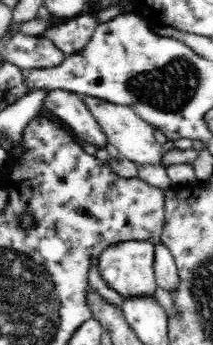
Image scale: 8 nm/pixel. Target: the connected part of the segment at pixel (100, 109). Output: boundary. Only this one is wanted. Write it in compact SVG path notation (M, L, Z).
M84 97L83 101L98 120L100 127L106 134L107 141L118 149L121 157L126 157L133 161L138 167L140 165L159 165L164 163L164 155L168 150L164 144L159 143L154 136L154 127L147 121L144 121L138 114L127 106L115 105L104 101L104 99Z

